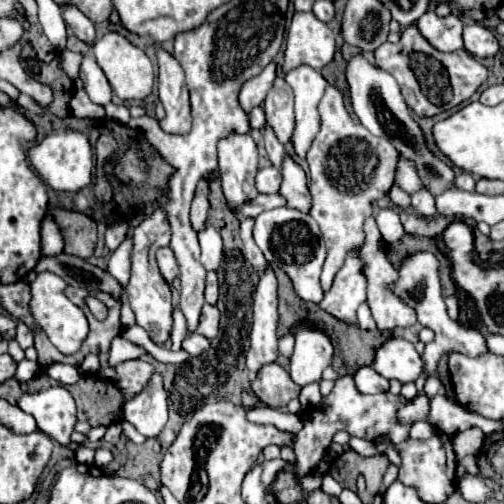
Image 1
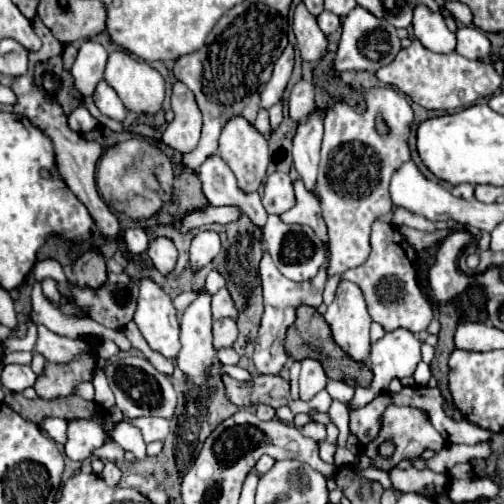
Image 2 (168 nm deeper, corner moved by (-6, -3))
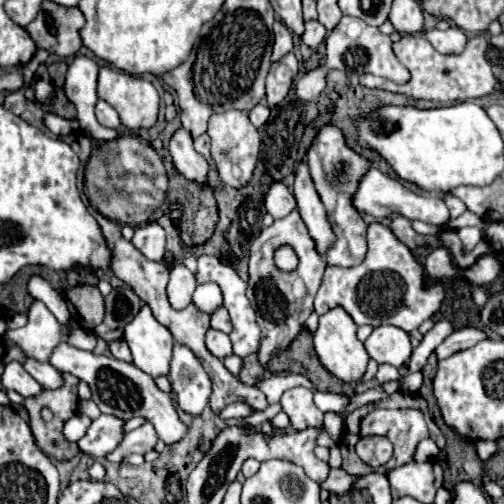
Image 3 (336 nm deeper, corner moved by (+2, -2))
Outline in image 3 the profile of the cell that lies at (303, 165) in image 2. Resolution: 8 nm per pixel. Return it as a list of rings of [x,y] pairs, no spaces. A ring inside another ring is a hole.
[[[304,160],[296,164],[294,198],[298,202],[300,216],[308,226],[308,232],[312,234],[312,238],[316,238],[316,248],[324,256],[324,250],[328,250],[328,246],[332,244],[332,228],[328,226],[326,214],[324,214],[324,204],[320,202],[320,196],[310,178],[308,164]]]

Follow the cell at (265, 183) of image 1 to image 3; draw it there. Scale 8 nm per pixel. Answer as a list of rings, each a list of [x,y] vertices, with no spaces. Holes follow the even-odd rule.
[[[272,182],[264,194],[264,206],[266,212],[274,218],[284,218],[286,214],[290,214],[290,210],[296,208],[296,200],[282,182]]]

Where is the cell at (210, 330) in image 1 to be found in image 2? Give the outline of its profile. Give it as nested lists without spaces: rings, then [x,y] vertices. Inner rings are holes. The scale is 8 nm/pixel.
[[[232,319],[214,321],[214,349],[232,347],[236,339],[238,339],[238,327]]]

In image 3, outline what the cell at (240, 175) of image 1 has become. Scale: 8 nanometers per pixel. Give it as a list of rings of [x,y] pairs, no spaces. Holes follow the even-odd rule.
[[[228,110],[222,114],[214,114],[208,122],[208,136],[212,140],[212,158],[216,160],[222,182],[232,188],[246,186],[252,178],[254,166],[260,154],[260,144],[262,144],[260,134],[252,126],[250,118],[240,110]]]

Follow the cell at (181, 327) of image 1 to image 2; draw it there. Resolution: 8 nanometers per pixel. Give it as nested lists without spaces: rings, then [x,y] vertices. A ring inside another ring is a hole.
[[[192,291],[192,293],[180,293],[172,303],[174,303],[174,307],[176,307],[176,311],[178,311],[178,315],[182,315],[182,311],[192,303],[192,297],[194,295],[200,295],[200,291]]]

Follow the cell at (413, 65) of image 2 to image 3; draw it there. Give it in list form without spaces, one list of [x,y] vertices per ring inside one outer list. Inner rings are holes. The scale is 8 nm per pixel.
[[[406,34],[402,36],[400,42],[394,44],[394,54],[408,68],[410,80],[406,84],[394,84],[392,80],[380,76],[362,74],[360,84],[368,88],[382,88],[388,92],[406,94],[416,100],[430,100],[430,102],[466,102],[472,98],[482,98],[488,96],[496,84],[492,66],[486,58],[486,50],[488,50],[486,40],[482,36],[472,36],[462,54],[446,56],[434,50],[434,46],[422,34]]]

